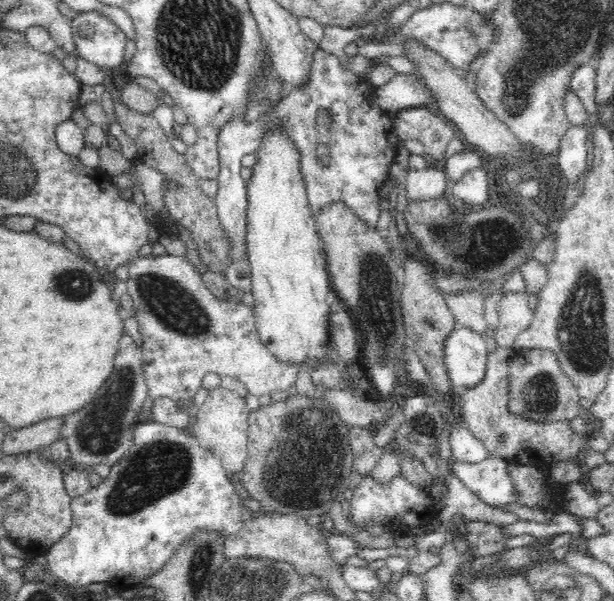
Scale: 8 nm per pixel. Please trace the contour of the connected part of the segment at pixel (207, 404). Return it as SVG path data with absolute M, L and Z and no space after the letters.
M217 386L208 390L208 396L198 409L194 429L194 439L208 451L211 451L225 469L225 472L237 480L248 457L248 419L250 409L246 405L246 398L240 397L237 393Z

